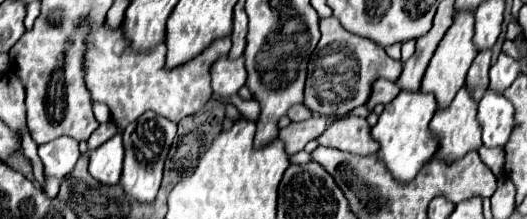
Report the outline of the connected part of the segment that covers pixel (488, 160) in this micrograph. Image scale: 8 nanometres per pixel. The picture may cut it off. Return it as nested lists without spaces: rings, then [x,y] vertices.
[[[481,146],[479,155],[481,155],[483,163],[495,173],[495,177],[503,177],[503,163],[505,163],[505,151],[503,151],[503,147]]]

